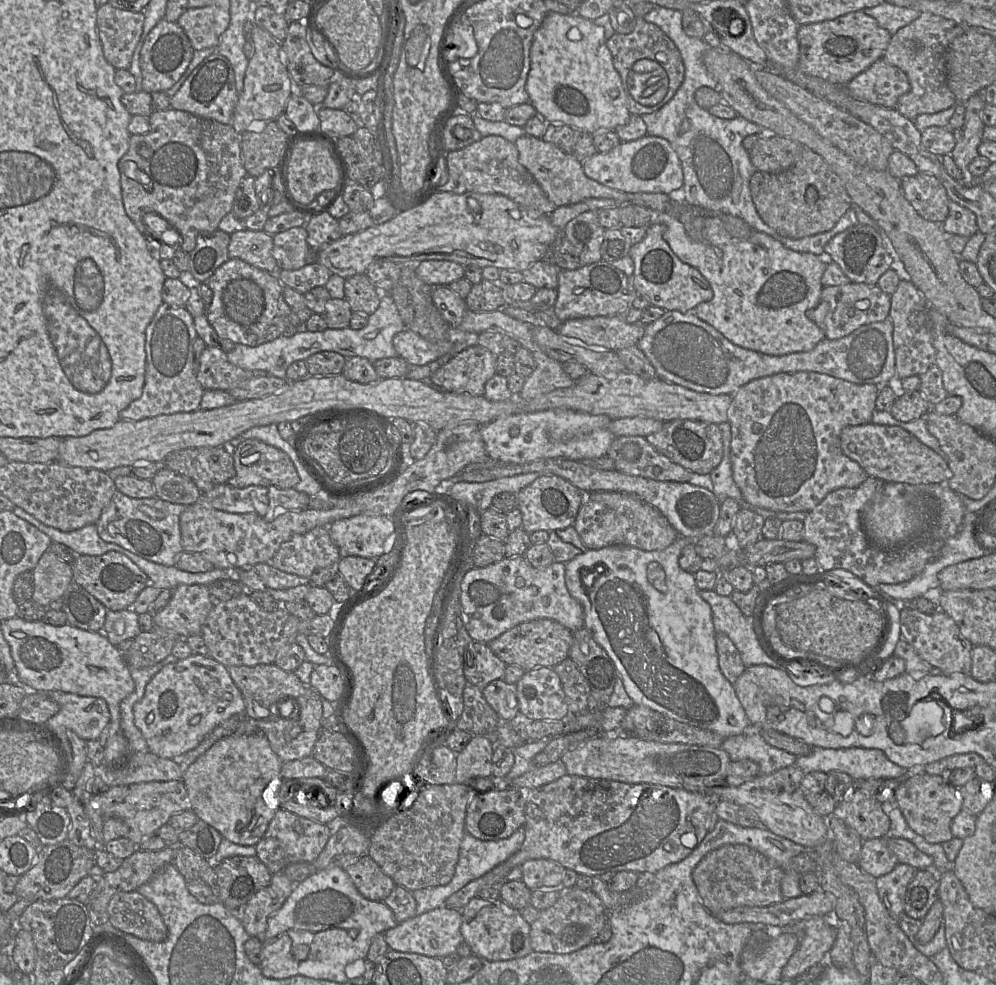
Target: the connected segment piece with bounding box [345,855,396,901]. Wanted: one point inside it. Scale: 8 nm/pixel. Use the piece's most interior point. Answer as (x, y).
(369, 879)

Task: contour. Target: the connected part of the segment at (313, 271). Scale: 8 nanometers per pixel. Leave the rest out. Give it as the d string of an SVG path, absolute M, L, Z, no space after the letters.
M319 262L296 270L277 270L277 276L284 287L290 287L304 294L317 286L325 286L332 272Z

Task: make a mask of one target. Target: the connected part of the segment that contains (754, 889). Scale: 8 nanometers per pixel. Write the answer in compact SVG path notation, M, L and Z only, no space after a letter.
M724 845L708 853L692 872L704 907L717 914L736 907L763 907L781 902L784 897L781 881L784 869L772 859L744 845Z

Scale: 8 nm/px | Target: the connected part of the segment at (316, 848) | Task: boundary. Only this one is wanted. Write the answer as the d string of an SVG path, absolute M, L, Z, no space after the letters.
M279 808L270 821L264 836L255 845L256 856L272 874L282 872L285 867L293 863L312 863L323 851L333 828L335 825L322 824Z

